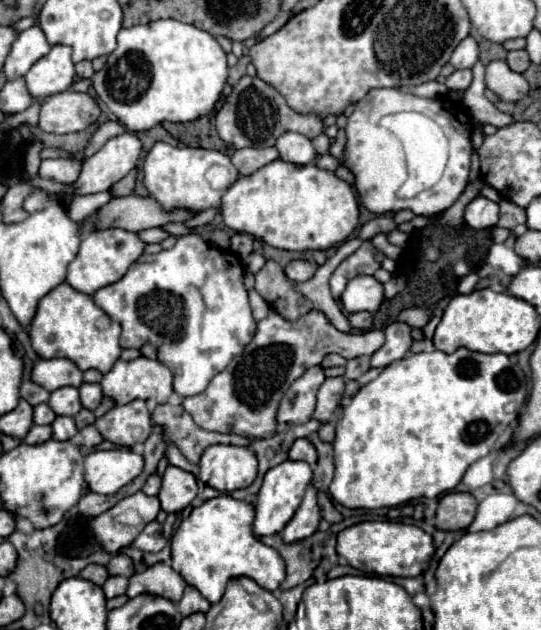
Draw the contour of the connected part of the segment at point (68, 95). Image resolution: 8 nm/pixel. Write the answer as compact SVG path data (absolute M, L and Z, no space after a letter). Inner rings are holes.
M60 92L44 100L40 110L40 128L44 132L68 134L80 132L100 116L98 102L86 92Z

